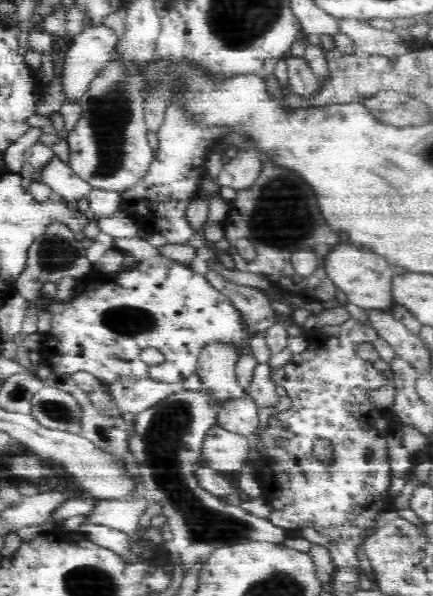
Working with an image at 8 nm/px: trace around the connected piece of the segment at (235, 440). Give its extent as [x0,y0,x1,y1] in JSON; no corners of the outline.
[200,424,250,473]

